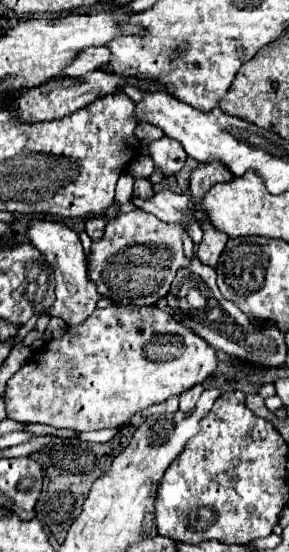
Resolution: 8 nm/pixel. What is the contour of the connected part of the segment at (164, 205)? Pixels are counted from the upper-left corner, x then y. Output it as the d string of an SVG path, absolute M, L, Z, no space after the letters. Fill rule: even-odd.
M161 189L155 193L155 197L149 199L141 199L141 197L131 197L131 203L137 209L143 209L147 213L153 213L157 219L165 221L165 223L177 223L177 221L185 221L187 223L187 231L191 233L193 243L199 245L203 231L201 225L193 219L191 213L191 197L185 193L173 193L169 189Z

